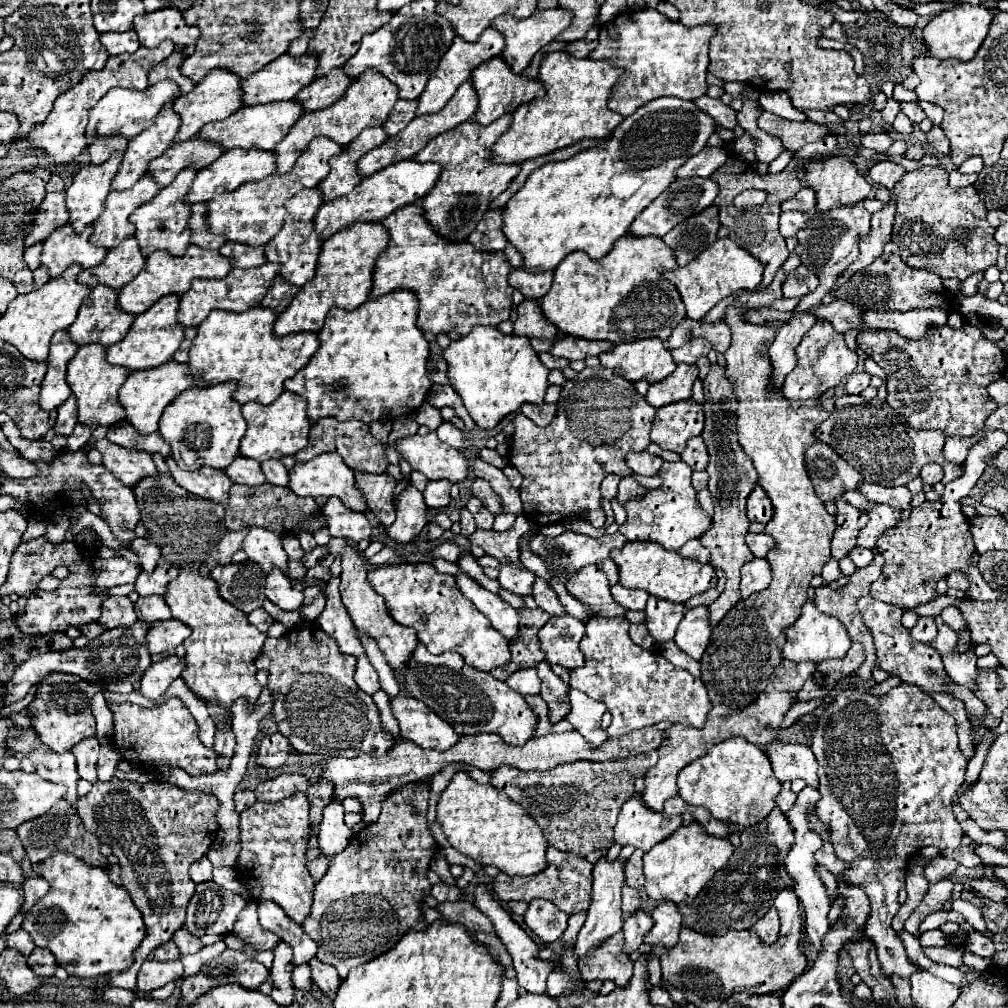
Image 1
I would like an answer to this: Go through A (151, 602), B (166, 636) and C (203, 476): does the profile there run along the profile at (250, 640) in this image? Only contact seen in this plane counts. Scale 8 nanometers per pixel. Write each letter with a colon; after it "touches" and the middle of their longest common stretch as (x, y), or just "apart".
A: touches (167, 604)
B: touches (186, 625)
C: touches (192, 492)

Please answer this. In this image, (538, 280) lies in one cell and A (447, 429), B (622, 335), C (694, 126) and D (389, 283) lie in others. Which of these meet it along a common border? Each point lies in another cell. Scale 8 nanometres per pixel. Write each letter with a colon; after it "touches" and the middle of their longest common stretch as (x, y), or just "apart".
A: apart
B: touches (550, 286)
C: touches (535, 271)
D: touches (508, 280)

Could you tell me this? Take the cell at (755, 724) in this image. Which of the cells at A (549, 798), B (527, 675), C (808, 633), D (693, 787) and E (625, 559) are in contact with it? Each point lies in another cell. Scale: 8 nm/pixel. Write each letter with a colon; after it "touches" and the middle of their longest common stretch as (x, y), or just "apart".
A: touches (653, 765)
B: apart
C: touches (801, 661)
D: touches (708, 752)
E: apart

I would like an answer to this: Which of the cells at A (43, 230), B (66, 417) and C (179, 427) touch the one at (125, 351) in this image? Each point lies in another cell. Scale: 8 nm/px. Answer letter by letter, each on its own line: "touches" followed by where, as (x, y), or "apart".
A: apart
B: apart
C: apart

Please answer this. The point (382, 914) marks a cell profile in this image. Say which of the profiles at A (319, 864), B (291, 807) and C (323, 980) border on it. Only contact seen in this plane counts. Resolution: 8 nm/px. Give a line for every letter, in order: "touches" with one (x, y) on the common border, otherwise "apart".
A: touches (326, 869)
B: touches (311, 904)
C: touches (330, 965)

